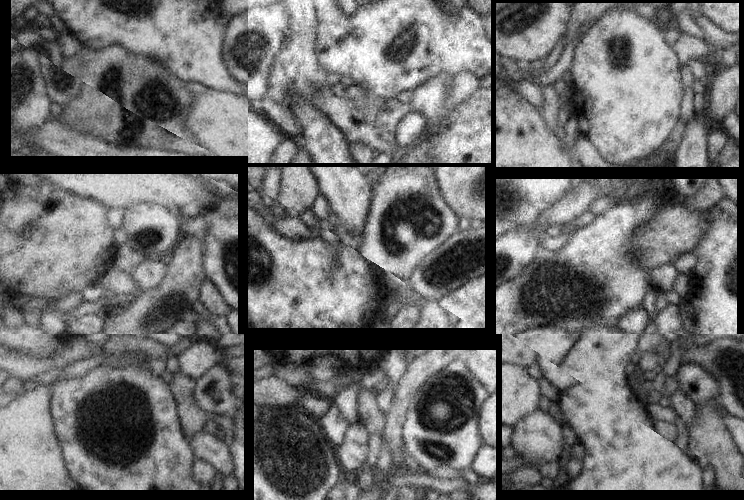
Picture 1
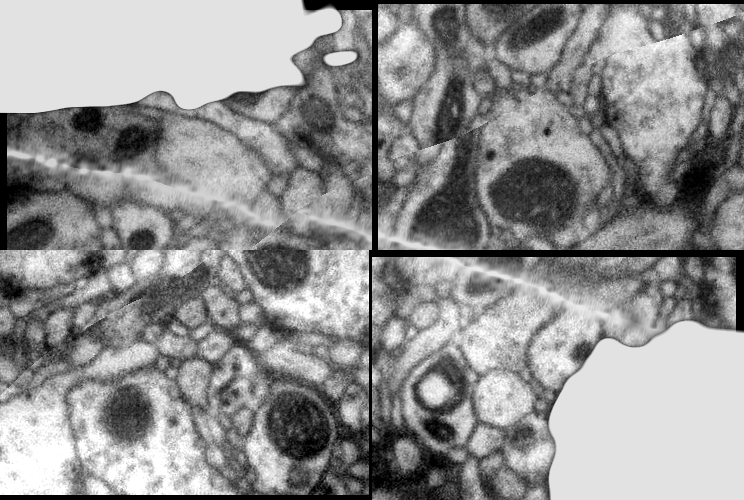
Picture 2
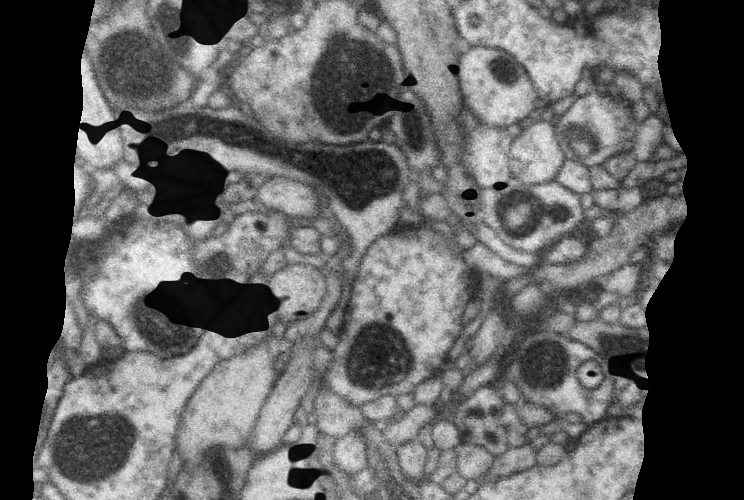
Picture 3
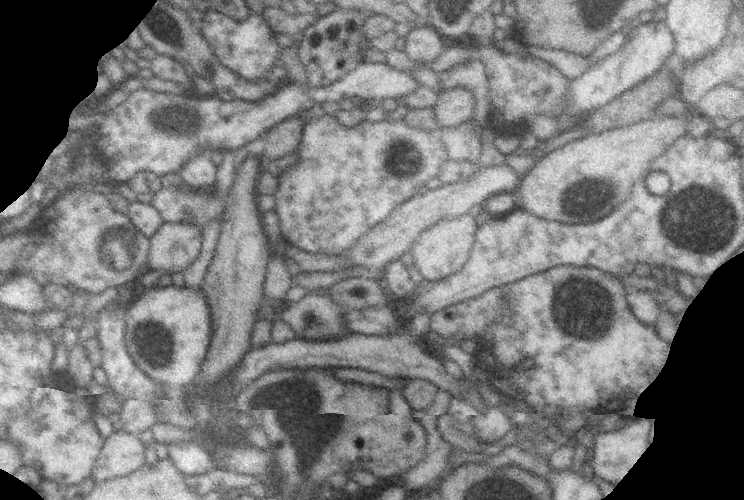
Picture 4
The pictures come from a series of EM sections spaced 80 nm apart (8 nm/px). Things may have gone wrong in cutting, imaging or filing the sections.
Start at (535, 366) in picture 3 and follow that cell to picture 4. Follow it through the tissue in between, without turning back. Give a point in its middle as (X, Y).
(249, 50)

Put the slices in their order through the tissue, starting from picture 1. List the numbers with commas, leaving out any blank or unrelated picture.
1, 2, 3, 4

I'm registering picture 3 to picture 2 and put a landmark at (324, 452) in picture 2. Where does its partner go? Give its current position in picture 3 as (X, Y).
(572, 348)

